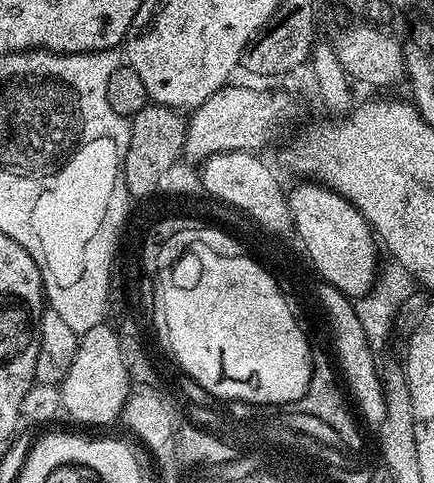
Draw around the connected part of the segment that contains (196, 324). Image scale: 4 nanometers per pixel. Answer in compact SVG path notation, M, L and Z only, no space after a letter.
M201 245L185 246L177 254L178 262L170 269L170 274L166 277L166 282L160 285L160 311L162 307L162 321L166 324L166 341L170 344L169 356L173 358L176 365L182 372L194 380L195 386L203 393L209 393L219 402L225 403L242 402L246 405L265 407L264 405L290 405L298 403L305 394L305 389L309 385L310 377L310 355L311 342L306 342L306 337L302 334L302 329L294 325L294 313L288 309L288 299L278 294L273 281L262 273L258 266L250 264L245 255L229 258L223 255L216 255L209 247Z

